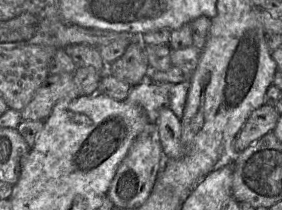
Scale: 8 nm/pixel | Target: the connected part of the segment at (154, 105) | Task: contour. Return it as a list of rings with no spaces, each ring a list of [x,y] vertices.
[[[145,79],[131,88],[127,103],[139,106],[146,114],[150,125],[155,125],[159,111],[169,106],[169,90],[174,84],[157,84]]]

